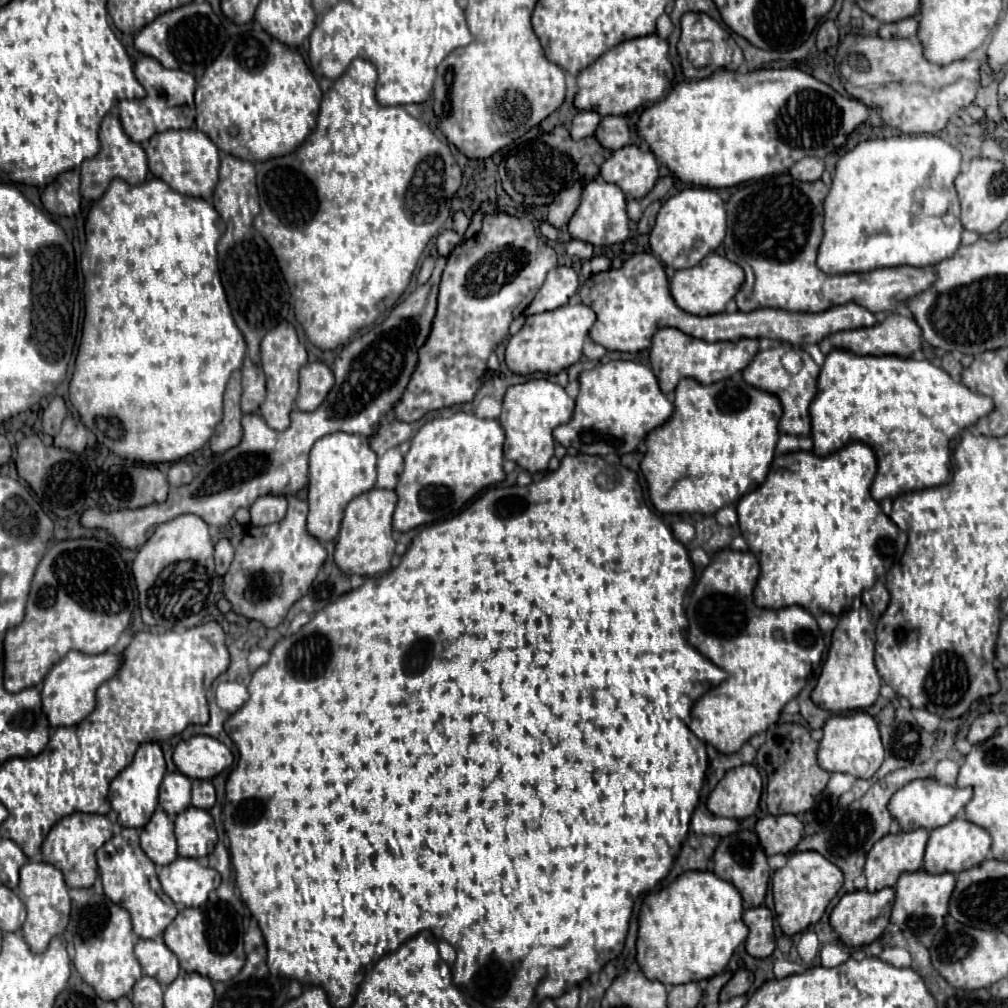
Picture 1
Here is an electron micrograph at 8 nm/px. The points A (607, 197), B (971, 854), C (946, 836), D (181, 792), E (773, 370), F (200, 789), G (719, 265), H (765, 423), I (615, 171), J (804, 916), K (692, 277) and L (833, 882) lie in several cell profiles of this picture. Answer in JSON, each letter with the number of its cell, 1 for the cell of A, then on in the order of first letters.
{"A":1,"B":2,"C":2,"D":3,"E":4,"F":5,"G":6,"H":7,"I":8,"J":9,"K":6,"L":9}

